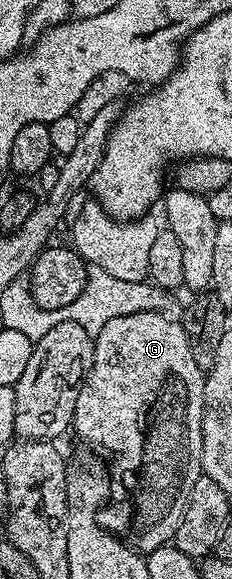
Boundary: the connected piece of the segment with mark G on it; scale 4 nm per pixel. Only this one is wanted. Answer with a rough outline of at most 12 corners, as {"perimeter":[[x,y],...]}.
{"perimeter":[[173,315],[94,336],[72,432],[130,495],[103,528],[173,541],[202,471],[204,370]]}

